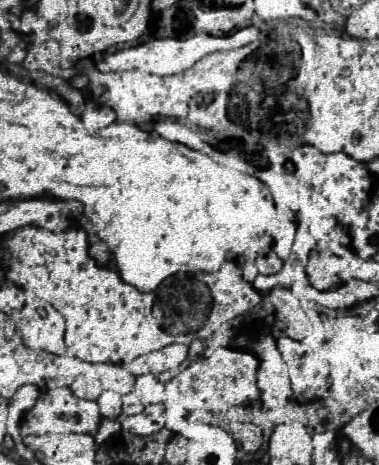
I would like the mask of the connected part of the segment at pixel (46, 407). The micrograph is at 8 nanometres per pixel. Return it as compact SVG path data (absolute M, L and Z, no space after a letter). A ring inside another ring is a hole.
M69 387L43 391L33 409L27 411L21 433L23 435L43 435L43 433L95 433L99 423L99 409L95 401L79 399Z

